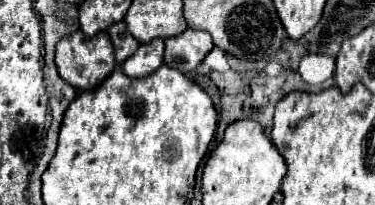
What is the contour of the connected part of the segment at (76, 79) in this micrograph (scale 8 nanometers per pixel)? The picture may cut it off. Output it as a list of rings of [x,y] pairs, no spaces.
[[[83,31],[65,35],[55,47],[55,63],[57,63],[59,75],[67,83],[71,83],[75,89],[81,91],[81,89],[97,87],[115,69],[115,57],[113,57],[113,47],[111,47],[109,35],[103,31],[93,37],[83,35]]]

